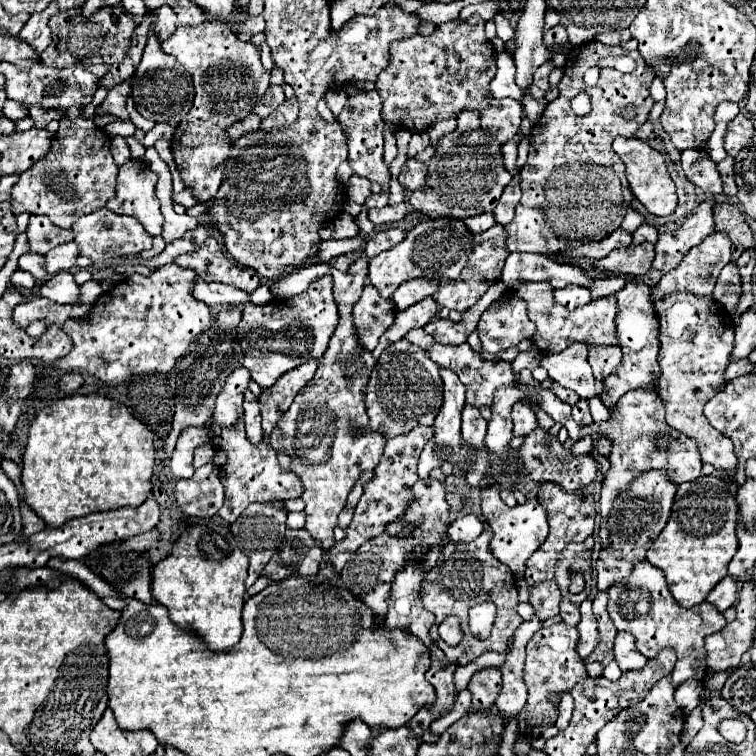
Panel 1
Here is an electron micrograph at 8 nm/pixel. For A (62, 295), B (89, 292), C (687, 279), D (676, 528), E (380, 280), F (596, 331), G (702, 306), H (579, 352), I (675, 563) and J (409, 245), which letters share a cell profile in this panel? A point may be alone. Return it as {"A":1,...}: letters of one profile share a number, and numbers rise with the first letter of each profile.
{"A":1,"B":2,"C":3,"D":4,"E":5,"F":6,"G":7,"H":8,"I":4,"J":5}

